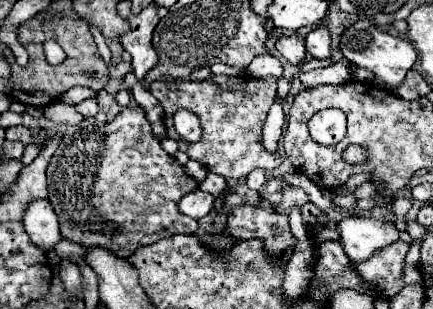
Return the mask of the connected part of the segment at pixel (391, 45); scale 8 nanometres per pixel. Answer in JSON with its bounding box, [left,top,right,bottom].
[339,19,417,87]

